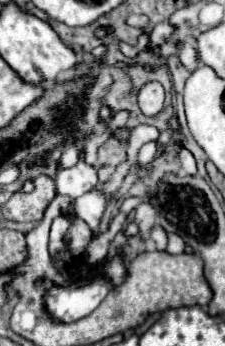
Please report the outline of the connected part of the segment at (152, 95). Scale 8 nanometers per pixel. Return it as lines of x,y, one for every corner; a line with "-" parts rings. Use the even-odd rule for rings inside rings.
155,81
145,83
139,89
139,107
147,117
157,115
163,109
163,103
165,103
165,91
163,91
161,83
155,83

